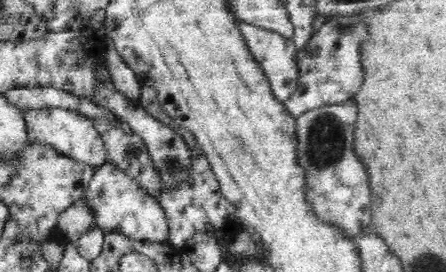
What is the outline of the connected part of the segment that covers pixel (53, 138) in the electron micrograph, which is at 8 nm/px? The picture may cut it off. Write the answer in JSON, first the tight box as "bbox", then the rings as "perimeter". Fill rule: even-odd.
{"bbox":[19,107,107,167],"perimeter":[[[23,107],[19,110],[23,122],[26,124],[25,130],[28,139],[46,143],[60,154],[93,167],[100,166],[107,161],[107,152],[102,136],[92,120],[84,114],[74,110],[49,107]]]}

